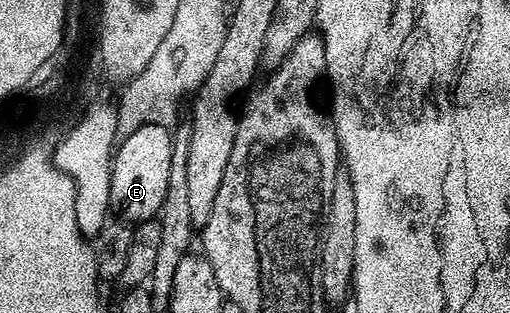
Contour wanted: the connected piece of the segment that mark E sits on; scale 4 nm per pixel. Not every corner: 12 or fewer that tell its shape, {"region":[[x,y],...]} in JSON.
{"region":[[172,131],[127,132],[112,161],[110,207],[156,219],[170,182]]}

